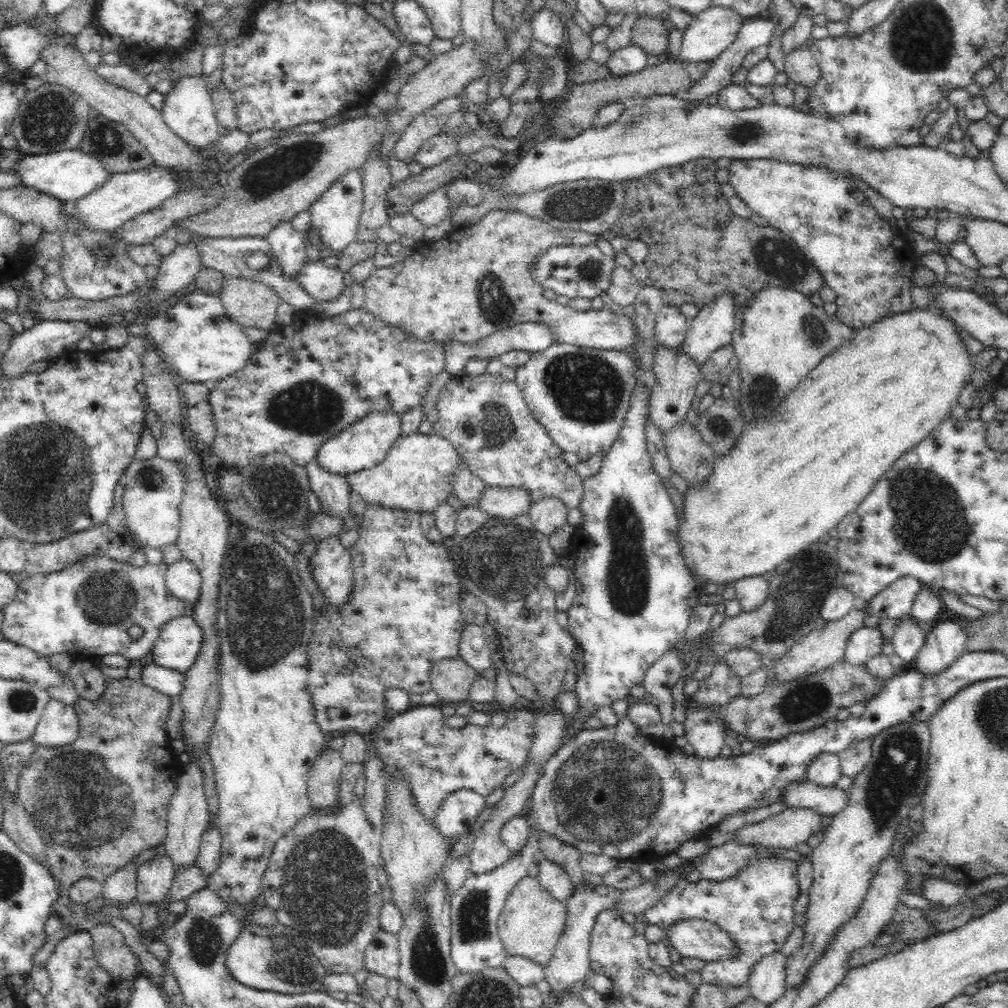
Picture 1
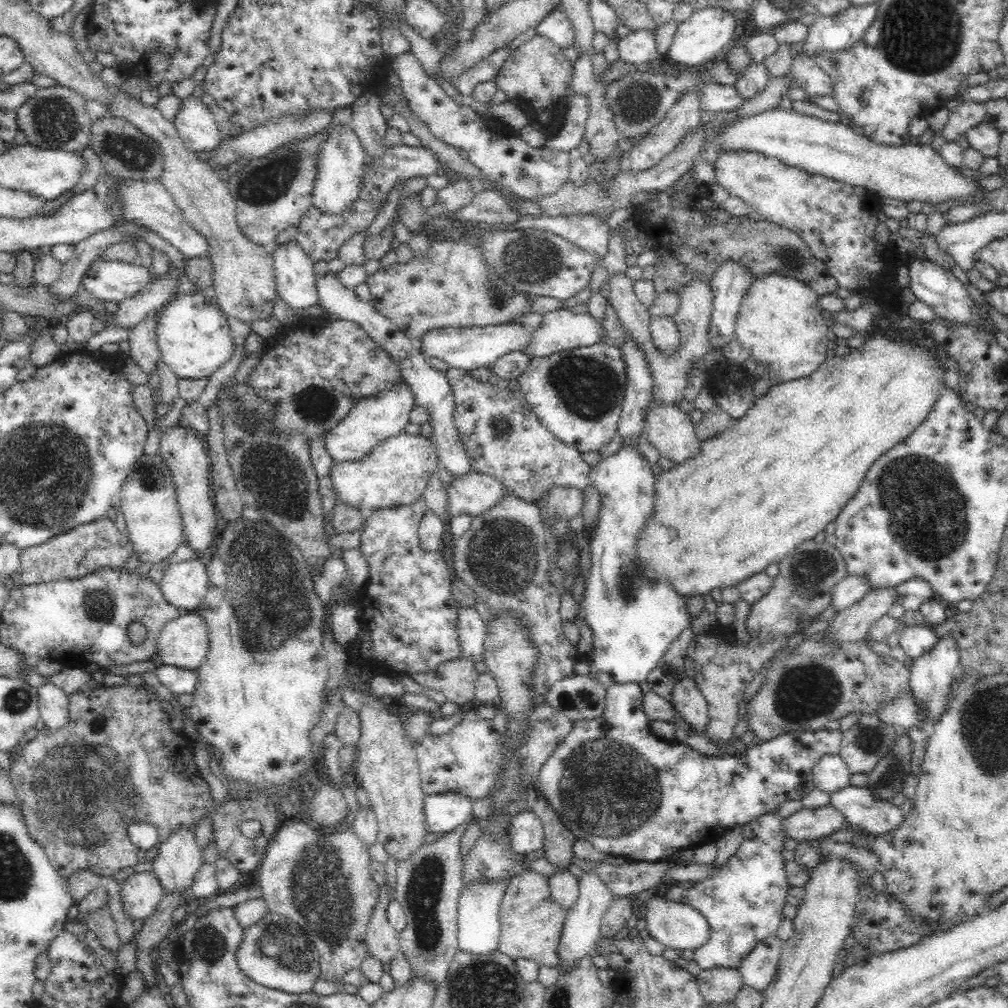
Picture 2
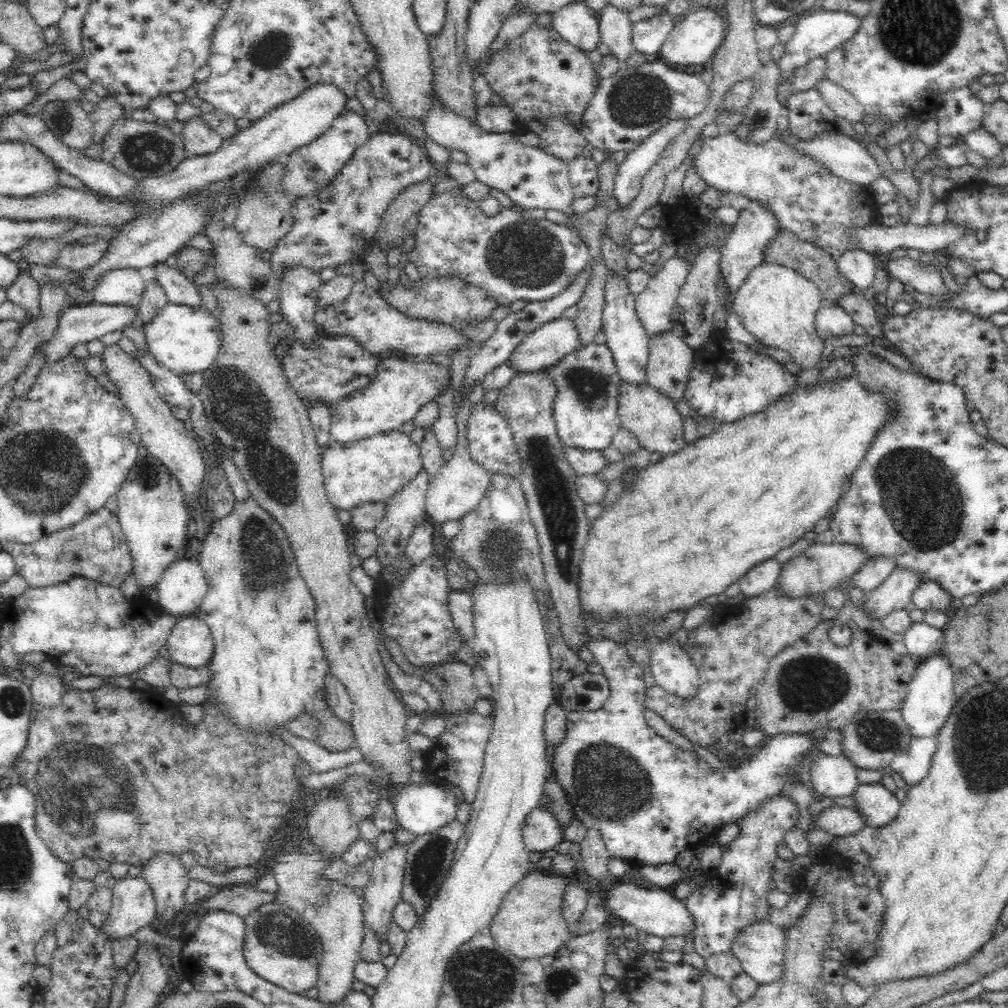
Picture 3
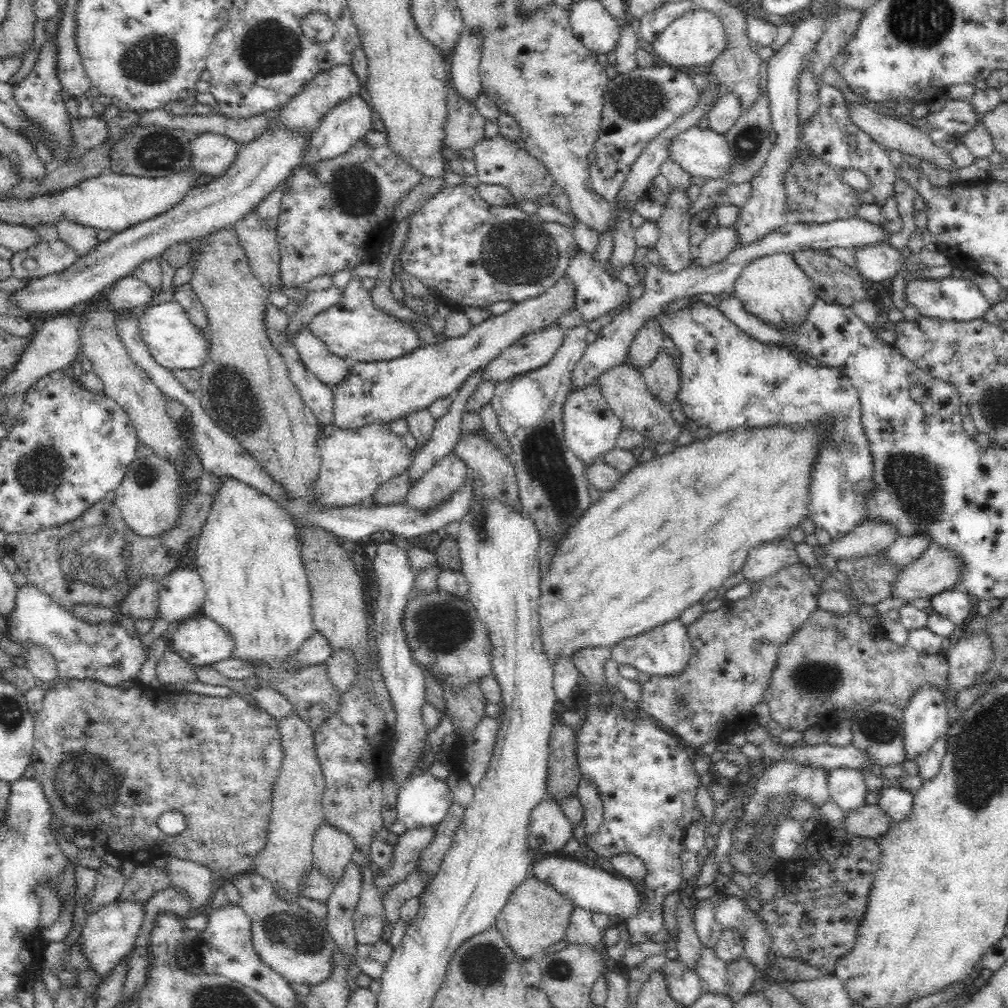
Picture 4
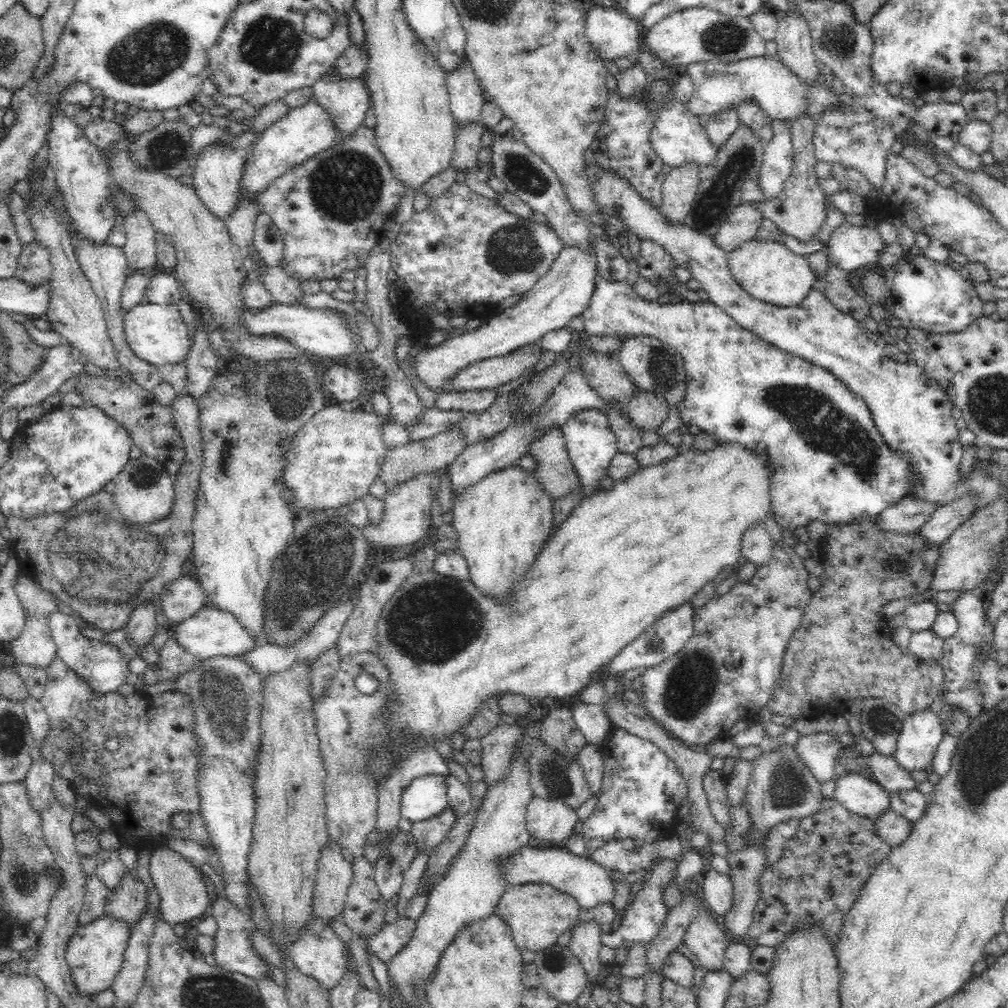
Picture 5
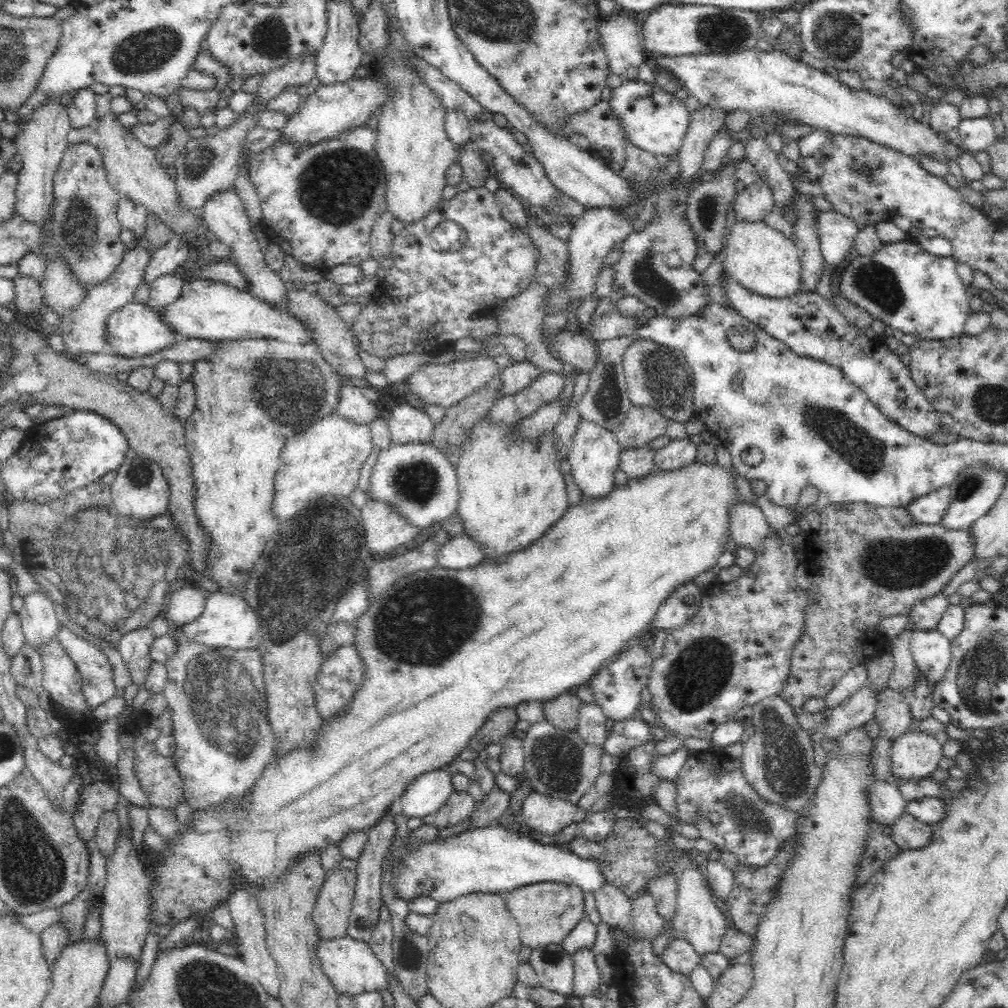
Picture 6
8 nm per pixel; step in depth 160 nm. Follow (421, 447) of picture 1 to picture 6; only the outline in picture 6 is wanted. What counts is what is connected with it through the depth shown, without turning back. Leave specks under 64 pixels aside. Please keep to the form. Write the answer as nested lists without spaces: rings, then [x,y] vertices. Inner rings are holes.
[[[337,411],[313,422],[284,443],[279,456],[280,470],[276,472],[273,515],[284,522],[311,500],[327,494],[349,497],[358,488],[362,468],[375,451],[378,449],[372,442],[370,422],[356,422]]]

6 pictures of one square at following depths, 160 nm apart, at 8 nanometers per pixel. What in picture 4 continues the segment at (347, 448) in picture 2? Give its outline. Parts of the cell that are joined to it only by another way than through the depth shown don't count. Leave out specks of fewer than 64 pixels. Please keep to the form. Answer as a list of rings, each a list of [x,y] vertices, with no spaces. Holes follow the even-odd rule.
[[[565,275],[559,278],[551,289],[545,290],[544,294],[515,303],[512,309],[505,314],[492,315],[486,321],[474,325],[468,334],[460,336],[460,338],[452,338],[452,340],[446,340],[446,342],[440,340],[439,344],[418,348],[418,350],[396,359],[356,363],[355,366],[350,368],[344,382],[334,387],[330,386],[334,396],[334,419],[332,423],[342,430],[358,430],[368,423],[390,424],[392,421],[405,419],[412,412],[424,410],[424,408],[430,407],[432,402],[456,394],[458,388],[465,384],[466,378],[469,378],[479,369],[486,367],[494,358],[507,350],[508,346],[513,346],[521,337],[546,329],[546,326],[550,326],[550,324],[557,324],[558,318],[572,306],[575,306],[574,283]]]

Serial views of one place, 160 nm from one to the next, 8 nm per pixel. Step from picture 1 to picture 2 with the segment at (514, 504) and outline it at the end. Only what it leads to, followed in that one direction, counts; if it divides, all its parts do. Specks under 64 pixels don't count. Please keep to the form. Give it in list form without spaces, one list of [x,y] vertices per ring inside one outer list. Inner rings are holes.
[[[472,471],[456,478],[447,488],[448,514],[453,517],[465,512],[474,517],[480,516],[496,506],[508,492],[496,478]]]

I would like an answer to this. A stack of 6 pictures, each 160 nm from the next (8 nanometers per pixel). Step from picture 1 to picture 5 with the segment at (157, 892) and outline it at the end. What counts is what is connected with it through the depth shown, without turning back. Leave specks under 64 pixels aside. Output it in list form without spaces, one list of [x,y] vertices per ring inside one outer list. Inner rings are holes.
[[[109,914],[94,918],[88,924],[79,925],[68,941],[65,953],[71,975],[80,994],[89,997],[92,994],[111,988],[115,976],[120,972],[124,954],[128,948],[131,927],[125,920]]]

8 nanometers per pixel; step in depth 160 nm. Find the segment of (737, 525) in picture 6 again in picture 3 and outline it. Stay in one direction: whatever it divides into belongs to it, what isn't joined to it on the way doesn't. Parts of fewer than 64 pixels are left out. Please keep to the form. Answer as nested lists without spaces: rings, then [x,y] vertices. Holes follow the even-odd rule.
[[[768,559],[760,564],[754,565],[737,582],[741,594],[743,594],[745,598],[748,598],[768,592],[776,585],[780,568],[782,568],[782,565],[775,559]]]

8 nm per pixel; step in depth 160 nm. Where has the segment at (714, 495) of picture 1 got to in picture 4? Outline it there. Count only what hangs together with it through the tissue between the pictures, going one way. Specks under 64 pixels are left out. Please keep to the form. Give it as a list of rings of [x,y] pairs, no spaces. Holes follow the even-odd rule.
[[[810,422],[806,426],[790,426],[789,424],[770,424],[770,426],[762,426],[762,428],[750,428],[749,426],[744,426],[744,428],[730,428],[730,430],[724,430],[724,432],[718,432],[718,434],[711,434],[708,438],[704,440],[692,439],[690,442],[680,443],[672,452],[668,454],[658,455],[653,459],[644,462],[643,464],[636,465],[628,473],[624,474],[623,478],[612,488],[612,490],[606,491],[601,494],[600,500],[593,505],[590,505],[583,513],[580,518],[576,521],[574,526],[570,527],[567,535],[559,542],[553,559],[551,560],[549,569],[545,575],[541,575],[541,591],[539,598],[540,607],[540,630],[541,630],[541,642],[543,642],[543,647],[546,656],[552,663],[556,660],[558,654],[563,654],[564,656],[570,657],[570,654],[574,654],[576,650],[580,648],[586,648],[586,646],[610,646],[610,644],[618,644],[620,640],[624,638],[632,638],[634,636],[639,636],[646,630],[650,630],[655,626],[660,626],[665,622],[679,619],[680,615],[685,609],[692,606],[694,603],[700,603],[702,598],[710,592],[710,590],[718,590],[724,584],[724,581],[732,575],[740,572],[743,569],[744,563],[750,554],[750,551],[757,546],[763,545],[764,543],[771,543],[772,541],[778,541],[783,538],[788,538],[788,534],[798,528],[802,523],[802,520],[807,518],[807,504],[809,503],[809,487],[812,484],[812,472],[814,472],[814,464],[817,459],[817,454],[819,453],[819,448],[829,439],[829,434],[831,433],[831,428],[829,426],[833,422]]]

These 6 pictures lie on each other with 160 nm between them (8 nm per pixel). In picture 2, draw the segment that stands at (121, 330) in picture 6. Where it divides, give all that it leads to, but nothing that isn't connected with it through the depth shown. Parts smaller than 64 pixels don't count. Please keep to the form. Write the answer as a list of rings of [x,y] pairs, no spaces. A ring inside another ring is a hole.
[[[211,292],[177,293],[158,313],[159,318],[156,322],[155,332],[157,335],[157,346],[162,354],[162,363],[168,365],[178,379],[208,379],[212,373],[216,372],[233,358],[235,345],[232,336],[229,334],[228,317],[221,311],[217,300]]]

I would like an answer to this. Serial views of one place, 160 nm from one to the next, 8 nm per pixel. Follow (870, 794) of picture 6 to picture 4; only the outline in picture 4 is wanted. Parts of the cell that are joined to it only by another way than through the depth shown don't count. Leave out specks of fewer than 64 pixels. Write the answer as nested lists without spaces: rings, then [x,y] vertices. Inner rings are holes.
[[[848,766],[828,768],[826,785],[828,785],[829,798],[837,802],[843,812],[865,805],[866,785],[864,785],[864,776],[858,769]]]

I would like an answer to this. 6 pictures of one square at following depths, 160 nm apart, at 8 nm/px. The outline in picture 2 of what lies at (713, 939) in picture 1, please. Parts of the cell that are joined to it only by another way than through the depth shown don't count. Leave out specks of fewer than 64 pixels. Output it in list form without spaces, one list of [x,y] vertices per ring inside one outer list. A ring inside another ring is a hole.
[[[655,895],[644,904],[644,918],[650,931],[649,936],[661,942],[665,949],[694,951],[704,947],[710,938],[711,930],[706,917],[690,905],[672,902]]]

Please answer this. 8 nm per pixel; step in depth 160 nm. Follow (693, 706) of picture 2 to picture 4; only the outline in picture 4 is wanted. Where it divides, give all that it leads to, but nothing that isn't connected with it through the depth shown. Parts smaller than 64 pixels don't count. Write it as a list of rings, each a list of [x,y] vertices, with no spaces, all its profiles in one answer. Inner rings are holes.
[[[679,619],[672,620],[646,630],[639,636],[624,638],[613,648],[611,658],[618,664],[630,664],[651,677],[673,677],[679,675],[690,662],[693,648],[686,627]]]

